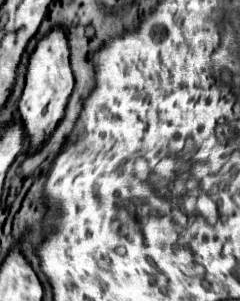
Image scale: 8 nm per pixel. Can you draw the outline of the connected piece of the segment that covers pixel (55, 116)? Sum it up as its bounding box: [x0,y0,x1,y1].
[20,28,74,154]

